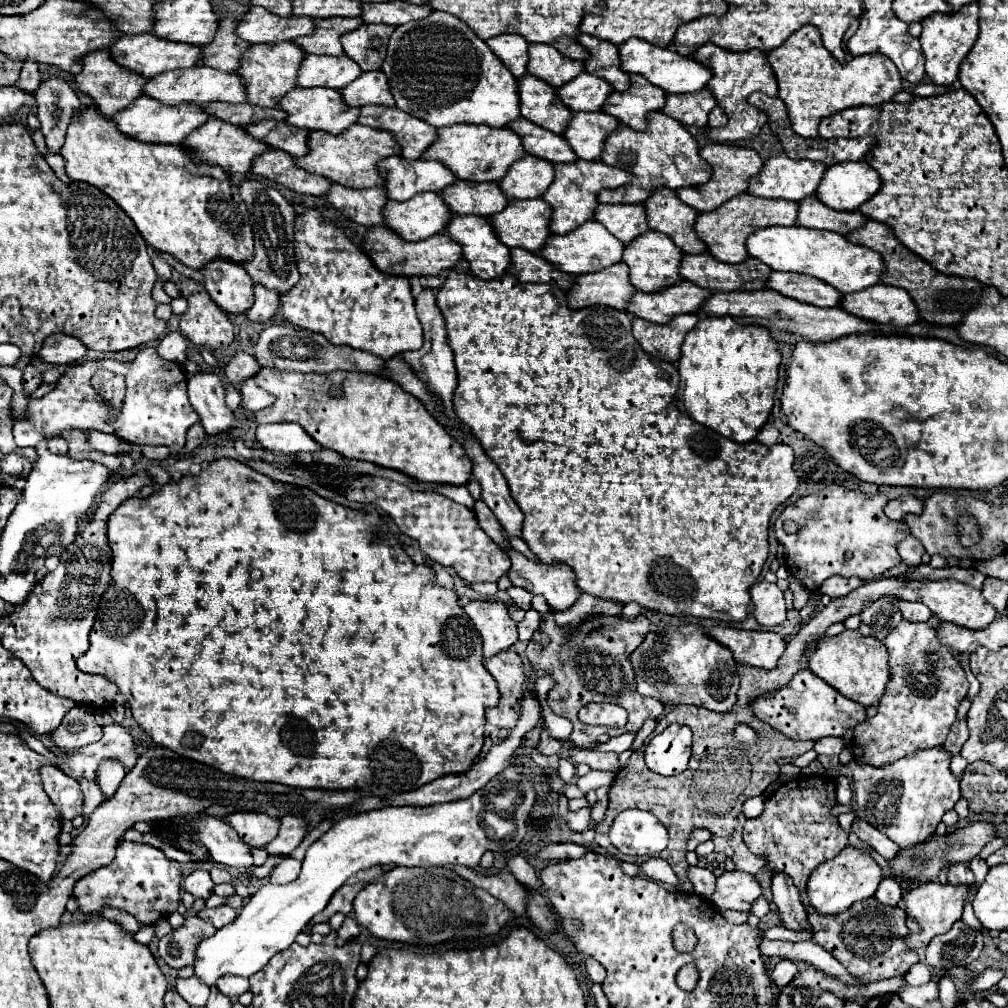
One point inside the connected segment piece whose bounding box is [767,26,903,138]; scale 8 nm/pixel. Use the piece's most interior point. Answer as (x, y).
(812, 84)

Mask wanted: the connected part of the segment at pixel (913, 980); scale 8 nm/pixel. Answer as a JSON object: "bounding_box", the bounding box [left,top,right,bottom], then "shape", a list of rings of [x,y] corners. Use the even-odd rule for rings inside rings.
{"bounding_box":[905,964,931,984],"shape":[[[915,964],[905,974],[905,982],[907,984],[925,984],[929,980],[931,980],[931,970],[929,970],[927,964]]]}

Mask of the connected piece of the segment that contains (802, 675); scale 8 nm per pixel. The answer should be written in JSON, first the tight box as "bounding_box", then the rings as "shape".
{"bounding_box":[753,670,867,740],"shape":[[[799,670],[785,688],[775,692],[775,696],[755,700],[753,712],[759,720],[791,740],[821,740],[825,736],[841,738],[849,728],[855,728],[867,718],[865,706],[839,696],[839,692],[809,670]]]}

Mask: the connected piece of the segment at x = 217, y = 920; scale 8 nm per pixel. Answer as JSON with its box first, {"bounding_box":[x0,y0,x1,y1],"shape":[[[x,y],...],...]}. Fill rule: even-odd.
{"bounding_box":[199,906,237,928],"shape":[[[217,906],[217,908],[205,908],[199,912],[199,916],[207,922],[211,922],[215,928],[223,928],[229,922],[237,918],[237,912],[231,906]]]}

